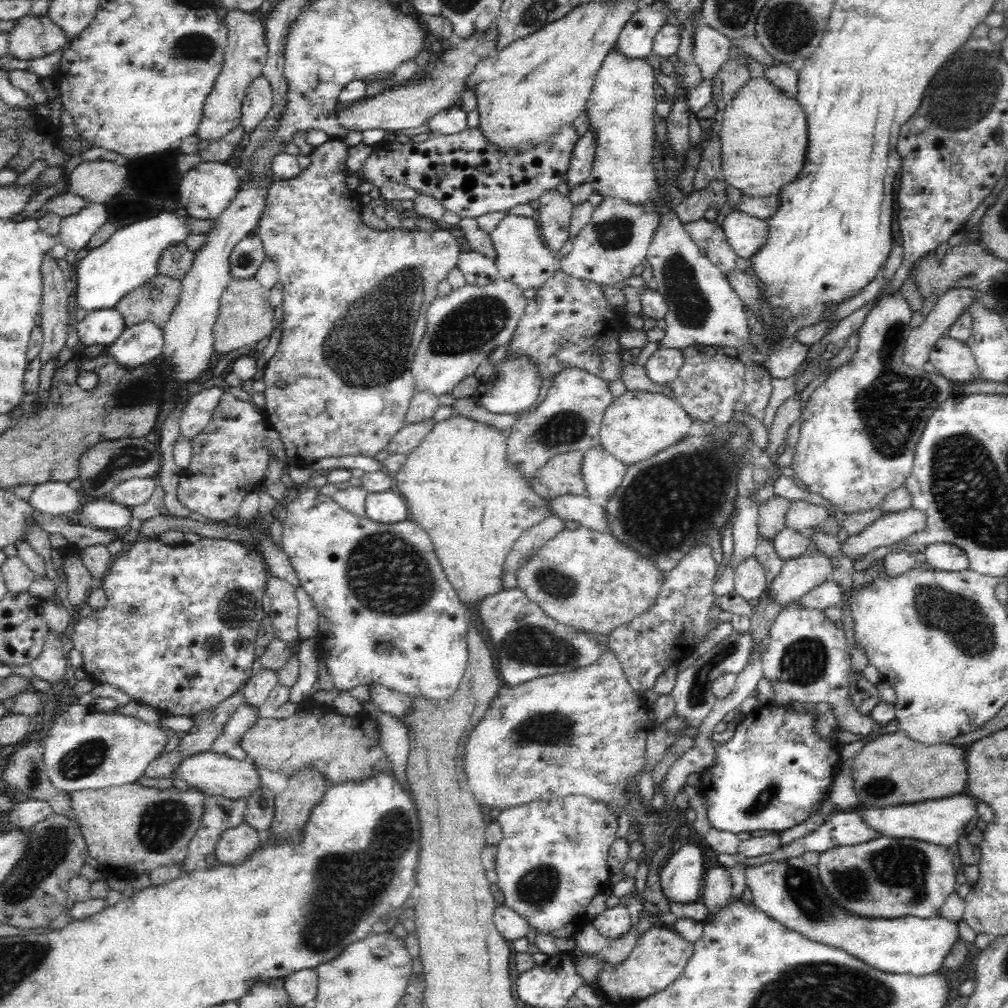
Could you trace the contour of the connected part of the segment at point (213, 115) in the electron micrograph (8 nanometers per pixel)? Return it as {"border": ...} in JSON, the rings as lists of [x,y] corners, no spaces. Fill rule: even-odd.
{"border":[[[228,10],[228,16],[224,18],[228,26],[228,48],[224,54],[224,68],[218,74],[218,80],[214,82],[214,88],[210,90],[204,112],[202,112],[202,126],[198,126],[196,138],[202,140],[218,140],[226,134],[230,134],[234,128],[242,126],[242,100],[246,94],[246,88],[264,72],[264,64],[268,58],[268,42],[266,42],[266,28],[264,18],[256,18],[252,12],[240,12],[240,10]]]}

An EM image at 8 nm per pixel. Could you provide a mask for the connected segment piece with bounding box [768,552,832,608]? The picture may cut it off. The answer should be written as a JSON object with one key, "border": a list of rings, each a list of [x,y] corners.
{"border":[[[822,552],[800,556],[784,562],[780,574],[768,586],[768,594],[774,598],[778,606],[788,608],[790,602],[802,598],[810,590],[828,582],[830,574],[832,564]]]}

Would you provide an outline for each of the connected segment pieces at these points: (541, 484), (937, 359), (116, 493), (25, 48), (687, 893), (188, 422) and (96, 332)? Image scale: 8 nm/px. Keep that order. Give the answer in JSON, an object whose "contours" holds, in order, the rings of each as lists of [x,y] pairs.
{"contours":[[[[572,450],[550,458],[540,470],[536,470],[530,488],[534,494],[546,498],[558,496],[584,496],[586,482],[582,478],[582,456],[584,452]]],[[[940,338],[932,352],[930,362],[936,366],[936,372],[946,376],[948,380],[958,382],[978,382],[982,378],[982,372],[976,364],[976,358],[966,342],[954,340],[954,338]]],[[[130,478],[120,482],[116,488],[112,488],[108,498],[126,508],[136,508],[154,496],[156,484],[158,478]]],[[[32,14],[14,22],[8,32],[8,54],[18,60],[34,60],[54,54],[66,44],[66,32],[54,24],[50,16],[38,18]]],[[[684,844],[662,868],[660,882],[662,892],[670,902],[676,902],[680,906],[700,902],[700,890],[704,886],[704,856],[700,852],[702,848]]],[[[222,384],[222,388],[208,388],[202,390],[200,394],[194,394],[192,398],[188,398],[182,416],[180,416],[180,434],[188,440],[196,438],[212,420],[214,410],[218,408],[220,396],[224,394],[226,386]]],[[[116,308],[96,310],[96,312],[90,312],[82,322],[78,322],[76,328],[78,328],[80,344],[84,344],[86,348],[92,344],[110,348],[126,330],[126,322]]]]}

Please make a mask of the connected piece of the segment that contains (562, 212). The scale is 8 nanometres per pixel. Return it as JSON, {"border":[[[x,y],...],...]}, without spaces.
{"border":[[[548,190],[540,196],[540,216],[536,216],[540,238],[546,244],[546,248],[556,256],[570,238],[572,210],[574,204],[570,202],[570,198],[562,196],[558,190]]]}

